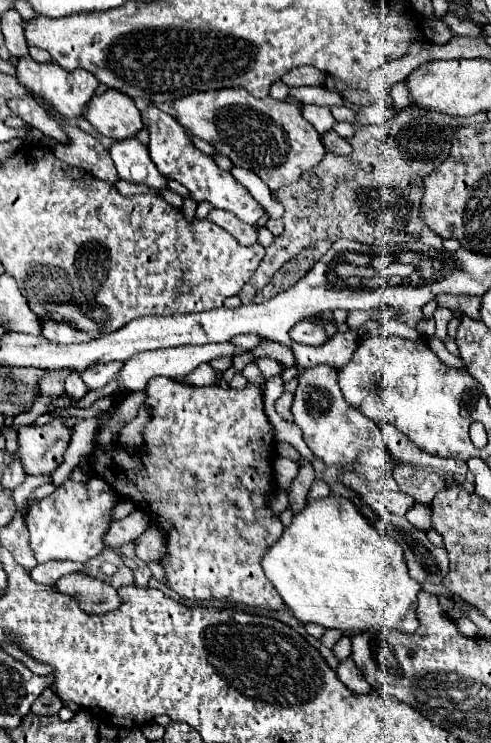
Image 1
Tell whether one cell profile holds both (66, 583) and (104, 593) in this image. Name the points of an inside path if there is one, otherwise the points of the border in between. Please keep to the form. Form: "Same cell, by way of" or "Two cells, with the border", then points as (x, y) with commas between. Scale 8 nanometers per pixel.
Same cell, by way of (85, 589)

